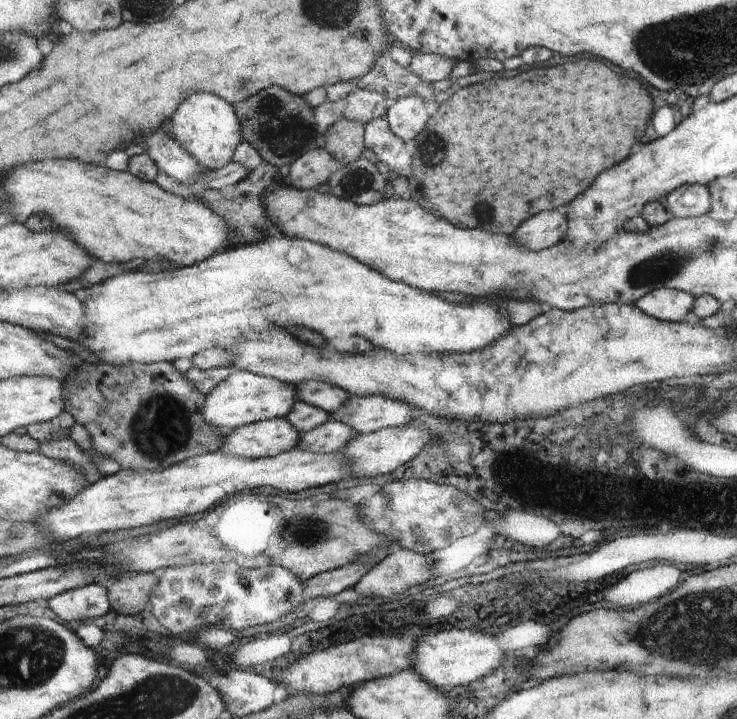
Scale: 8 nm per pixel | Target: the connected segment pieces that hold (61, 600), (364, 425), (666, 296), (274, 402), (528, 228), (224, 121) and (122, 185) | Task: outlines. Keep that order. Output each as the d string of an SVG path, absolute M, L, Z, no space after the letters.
M98 583L59 594L50 604L68 622L100 618L113 610L109 589Z
M351 395L331 416L347 424L356 434L371 433L411 424L414 408L407 402L384 395Z
M664 287L650 291L635 303L648 316L675 323L683 322L694 304L691 293Z
M248 371L236 372L207 394L203 417L209 425L226 432L258 421L285 418L297 400L293 384Z
M565 209L540 211L527 219L518 231L513 232L512 237L528 250L544 251L562 242L569 226Z
M198 92L188 96L188 100L184 100L180 105L172 122L175 126L176 140L204 169L219 169L232 162L236 148L244 141L233 105L214 94Z
M44 160L12 172L8 190L16 200L14 214L20 212L22 218L40 212L56 216L57 228L68 232L92 256L107 262L168 256L180 266L190 266L234 244L224 218L206 208L202 201L170 194L156 181L144 180L130 170L116 171L80 160Z

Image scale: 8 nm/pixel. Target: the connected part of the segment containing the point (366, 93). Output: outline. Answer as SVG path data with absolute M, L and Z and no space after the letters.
M354 89L346 99L344 116L347 119L366 124L375 118L386 116L388 102L379 92L368 89Z

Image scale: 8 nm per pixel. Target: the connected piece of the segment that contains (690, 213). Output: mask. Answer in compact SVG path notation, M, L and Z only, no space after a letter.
M698 183L682 185L664 196L662 202L674 217L696 218L711 210L711 191Z

